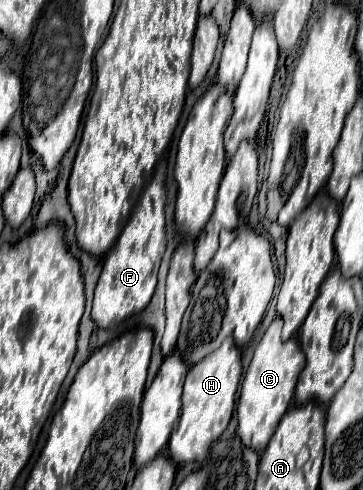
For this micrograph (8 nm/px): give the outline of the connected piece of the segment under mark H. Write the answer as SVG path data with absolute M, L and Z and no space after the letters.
M226 338L218 350L196 362L186 376L184 392L182 392L182 410L178 418L178 426L174 428L168 440L168 452L174 462L184 464L198 460L202 462L210 450L210 444L220 438L226 430L232 412L234 412L234 398L242 378L242 362L240 350L236 348L232 338Z

